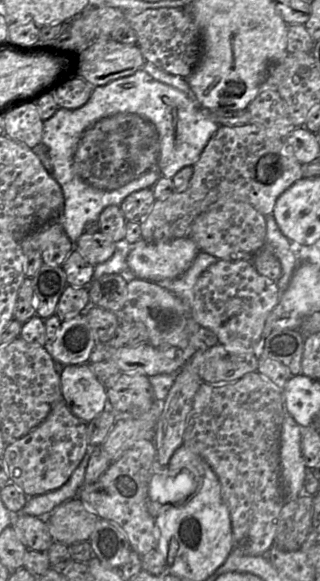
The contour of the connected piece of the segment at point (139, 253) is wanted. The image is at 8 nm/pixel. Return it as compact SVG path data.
M190 236L158 242L140 239L127 246L126 262L131 274L151 282L180 277L199 252Z

